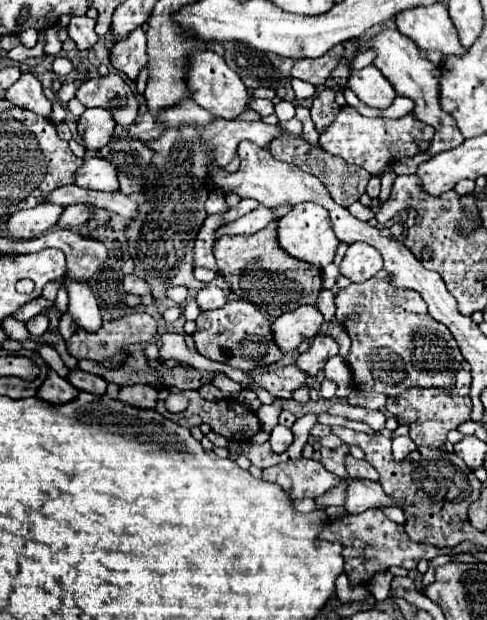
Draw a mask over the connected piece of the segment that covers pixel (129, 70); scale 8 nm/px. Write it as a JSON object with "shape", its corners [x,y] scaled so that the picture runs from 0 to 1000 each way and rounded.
{"shape":[[[277,45],[261,61],[228,74],[228,103],[269,129],[281,126],[285,113],[302,103],[302,55],[294,45]]]}

